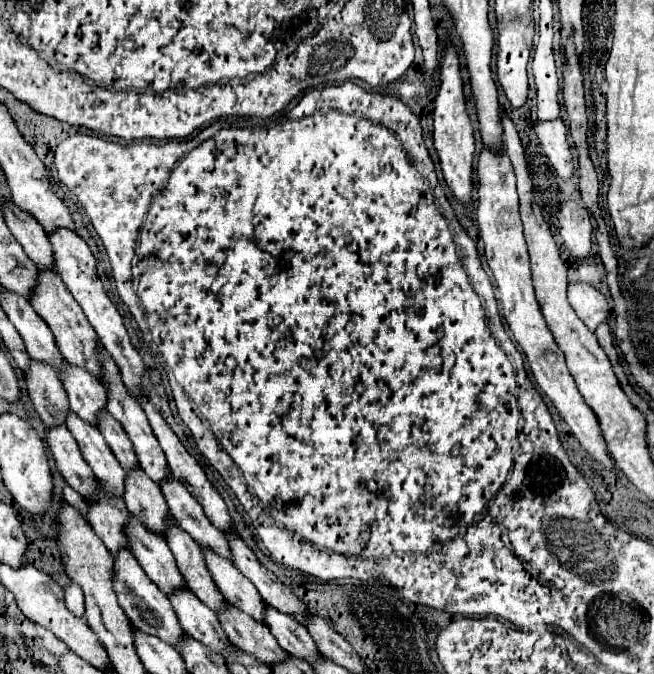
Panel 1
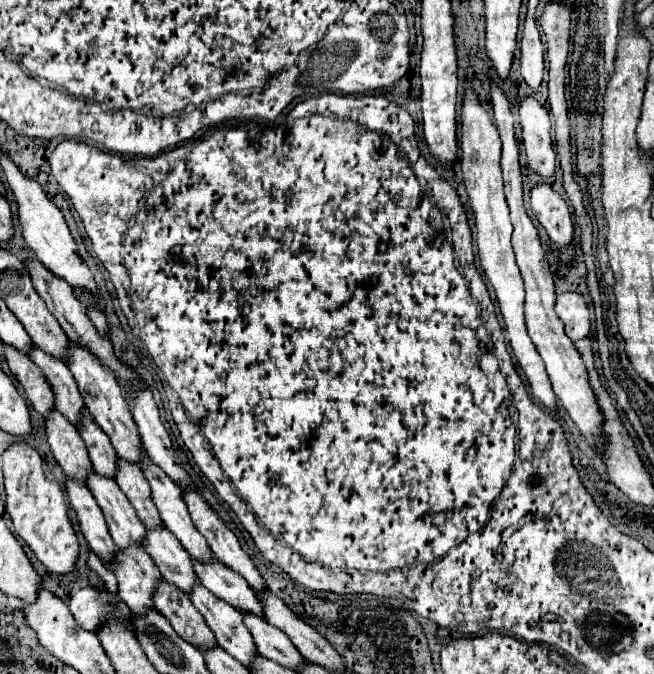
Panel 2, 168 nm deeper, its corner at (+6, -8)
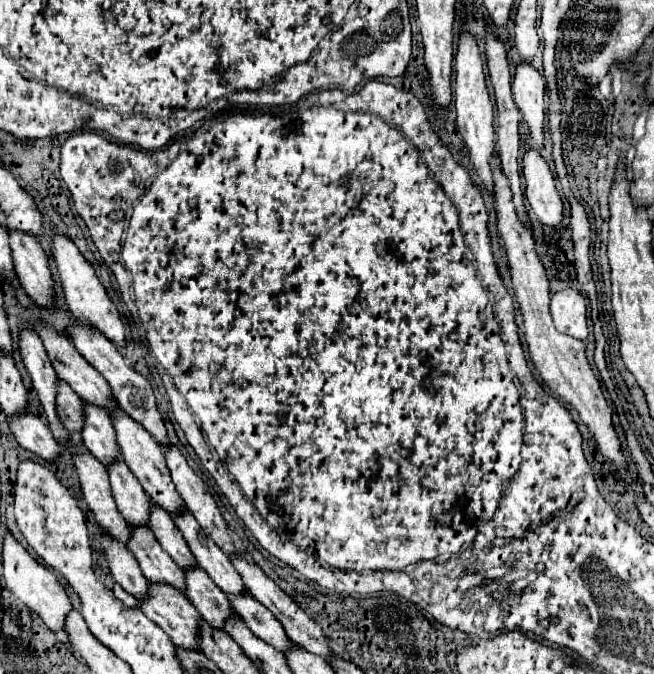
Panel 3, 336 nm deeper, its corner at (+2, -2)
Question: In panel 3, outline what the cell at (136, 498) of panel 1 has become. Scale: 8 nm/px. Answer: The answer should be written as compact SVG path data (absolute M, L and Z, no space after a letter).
M196 566L194 570L182 570L182 572L186 578L184 594L188 596L188 600L196 606L196 610L202 614L206 622L210 622L216 628L222 628L226 616L232 610L226 594L222 594L222 590L214 586L212 578L202 568Z

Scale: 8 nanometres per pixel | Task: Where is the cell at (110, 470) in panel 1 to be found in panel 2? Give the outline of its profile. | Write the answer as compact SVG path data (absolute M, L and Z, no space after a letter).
M94 472L94 476L90 476L90 492L96 498L100 510L106 518L114 544L120 550L126 550L132 544L142 546L142 542L146 538L146 528L138 520L134 506L126 500L126 496L118 488L118 484L114 480L106 480L104 476L98 476Z

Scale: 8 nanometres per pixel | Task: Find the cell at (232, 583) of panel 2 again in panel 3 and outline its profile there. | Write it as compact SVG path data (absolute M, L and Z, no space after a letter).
M242 594L242 598L228 598L232 608L246 620L248 628L262 638L264 642L272 644L278 650L286 650L290 646L290 640L282 628L282 624L266 610L252 594Z

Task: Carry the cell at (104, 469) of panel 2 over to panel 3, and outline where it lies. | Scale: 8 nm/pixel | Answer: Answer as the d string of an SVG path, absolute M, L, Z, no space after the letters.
M118 460L114 466L108 466L108 476L110 476L110 486L112 494L116 500L116 506L120 514L130 522L130 524L148 524L148 496L142 490L138 478L130 472L126 462Z

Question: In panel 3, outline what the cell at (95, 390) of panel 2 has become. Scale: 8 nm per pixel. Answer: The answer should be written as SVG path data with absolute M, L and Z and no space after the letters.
M122 410L122 414L118 414L118 418L112 418L114 422L114 430L116 430L116 438L118 438L118 446L122 450L122 458L128 464L128 468L134 472L134 476L140 480L144 492L162 508L166 508L168 512L178 510L184 502L180 498L180 494L176 492L164 454L162 454L162 446L158 446L158 442L154 442L154 438L150 438L148 430L144 430L144 426L138 426L138 422L134 422L134 418L130 418L130 414L126 414Z

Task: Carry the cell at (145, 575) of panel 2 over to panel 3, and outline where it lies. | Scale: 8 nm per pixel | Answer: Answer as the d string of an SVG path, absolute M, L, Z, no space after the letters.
M148 582L150 598L140 602L140 610L156 622L176 646L198 648L196 632L200 614L190 600L174 586L166 582Z

